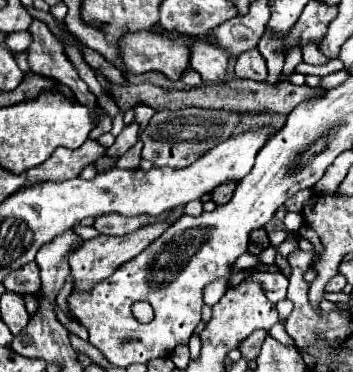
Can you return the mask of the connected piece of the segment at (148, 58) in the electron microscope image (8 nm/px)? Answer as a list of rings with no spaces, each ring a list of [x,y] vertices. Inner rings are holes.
[[[148,30],[126,34],[118,40],[118,50],[126,72],[162,72],[170,80],[178,80],[180,74],[190,66],[190,50],[186,42],[170,42],[168,38],[158,38]]]

